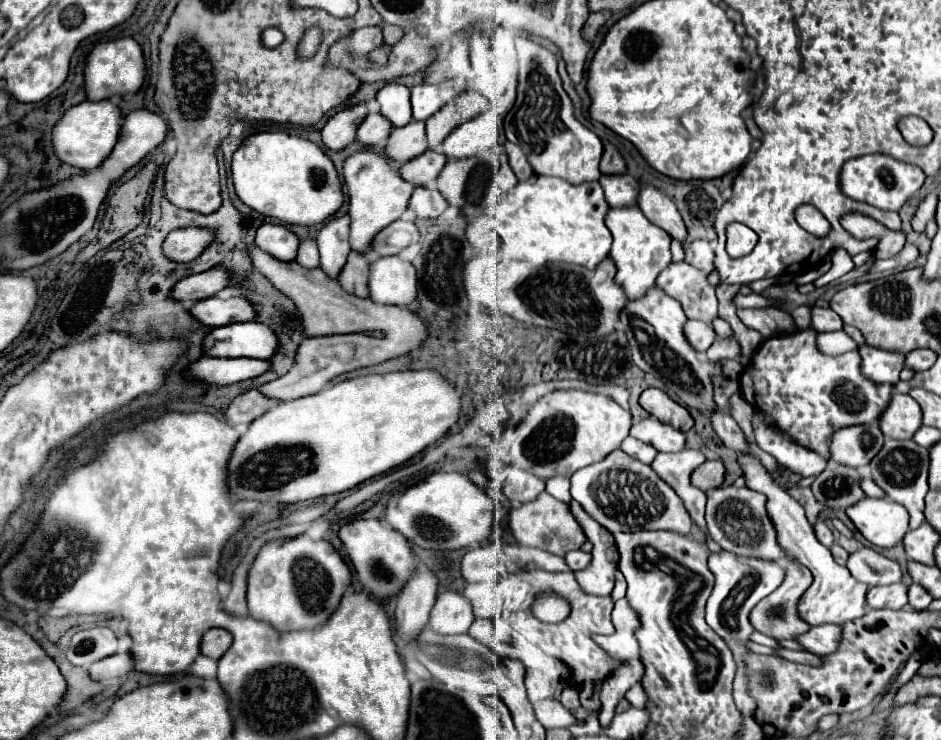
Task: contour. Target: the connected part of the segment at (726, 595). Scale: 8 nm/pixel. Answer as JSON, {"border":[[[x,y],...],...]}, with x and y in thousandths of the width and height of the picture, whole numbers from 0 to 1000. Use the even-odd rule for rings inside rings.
{"border":[[[774,745],[755,747],[752,766],[759,774],[761,788],[759,788],[759,799],[757,799],[752,818],[750,818],[750,842],[774,869],[774,874],[780,882],[782,912],[780,912],[778,939],[780,939],[782,955],[789,961],[789,966],[801,969],[806,953],[801,950],[801,942],[797,942],[797,936],[793,931],[793,896],[791,896],[791,888],[797,882],[793,869],[797,869],[797,858],[801,855],[801,845],[797,842],[795,831],[810,807],[820,801],[831,788],[833,766],[827,761],[818,761],[818,758],[793,755],[786,750],[778,750]]]}

